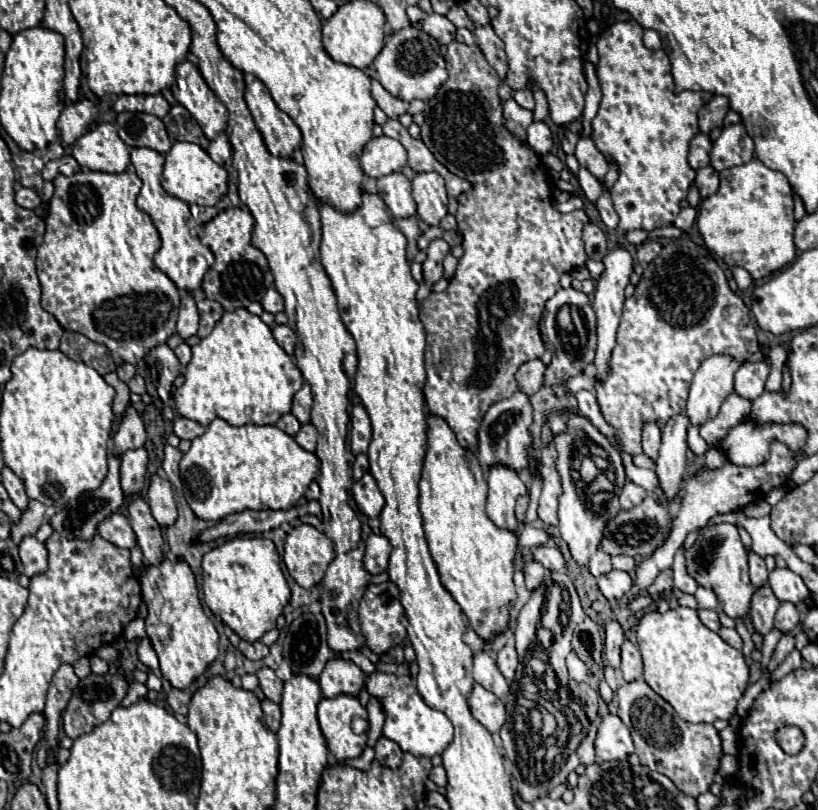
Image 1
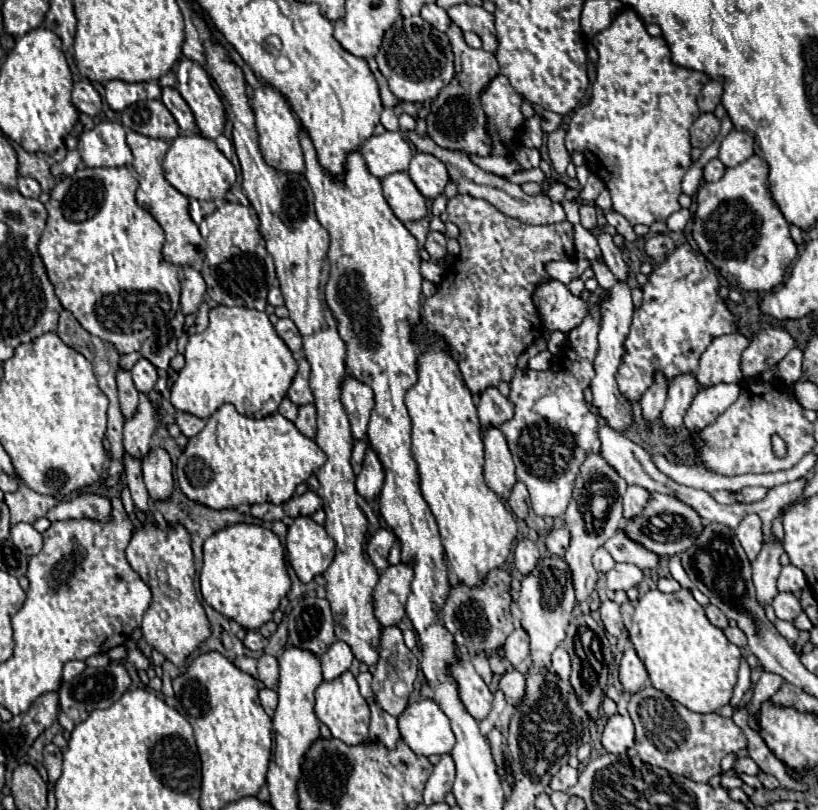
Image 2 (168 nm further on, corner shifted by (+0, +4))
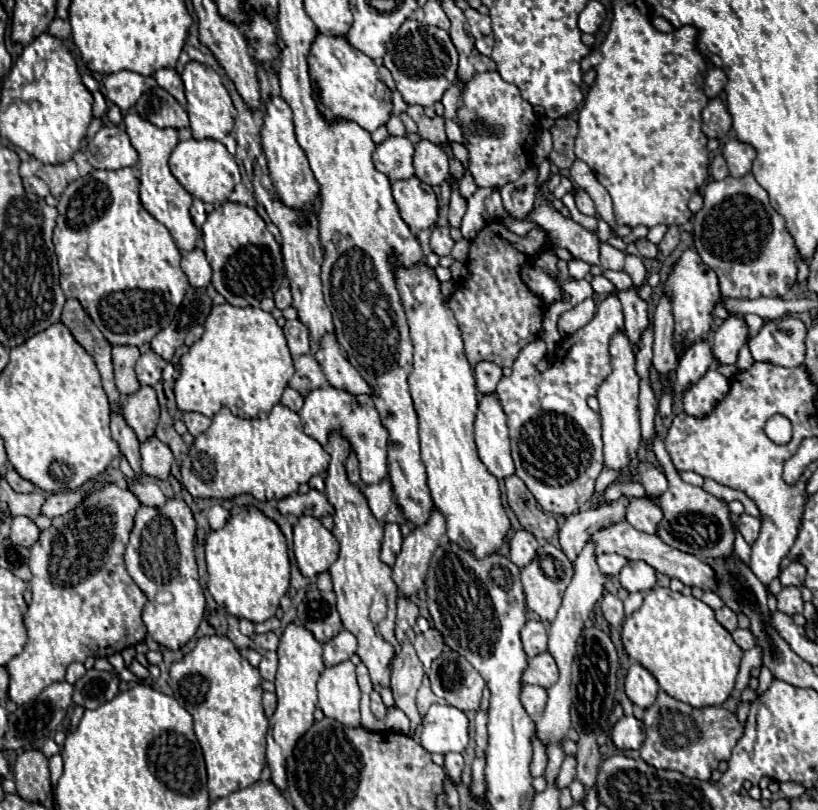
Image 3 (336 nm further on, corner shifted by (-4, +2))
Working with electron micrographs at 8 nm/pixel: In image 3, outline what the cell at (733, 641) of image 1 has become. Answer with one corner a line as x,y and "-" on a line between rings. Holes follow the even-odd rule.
738,628
738,630
732,632
732,638
734,638
734,642
736,642
742,650
750,650
750,648
756,646
756,638
754,638
754,634
752,634
750,630

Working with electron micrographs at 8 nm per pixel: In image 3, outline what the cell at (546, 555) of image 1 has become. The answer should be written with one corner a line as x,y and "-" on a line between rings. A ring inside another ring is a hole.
622,496
610,504
598,504
590,506
586,510
580,510
566,518
566,524
560,528
560,548
564,554
574,562
576,556
582,552
582,548
588,542
588,534
606,528
610,524
622,522
626,518
626,510
630,504
630,496

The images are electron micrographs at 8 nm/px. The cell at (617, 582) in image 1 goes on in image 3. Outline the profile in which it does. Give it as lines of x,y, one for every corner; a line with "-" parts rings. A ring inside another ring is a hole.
628,562
620,572
620,584
628,592
646,592
656,584
656,570
646,562

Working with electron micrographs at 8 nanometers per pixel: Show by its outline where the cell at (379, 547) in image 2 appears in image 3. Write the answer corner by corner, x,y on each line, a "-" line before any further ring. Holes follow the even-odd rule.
388,522
388,524
384,526
384,542
382,542
380,560
386,562
388,566
394,566
394,560
396,560
396,556
400,554
400,546
402,546
400,526

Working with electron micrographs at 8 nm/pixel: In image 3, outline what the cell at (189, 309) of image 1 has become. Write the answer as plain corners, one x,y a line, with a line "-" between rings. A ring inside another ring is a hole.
198,246
190,252
182,252
182,270
190,280
192,288
206,288
212,280
212,268
206,260
204,250

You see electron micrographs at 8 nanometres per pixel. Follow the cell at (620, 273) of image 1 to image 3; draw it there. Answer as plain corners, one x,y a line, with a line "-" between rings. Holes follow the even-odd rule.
620,330
610,342
612,374
598,390
600,416
602,416
602,440
604,440
604,468
624,470
638,452
640,446
640,412
638,412
638,376
634,370
634,352
628,338

